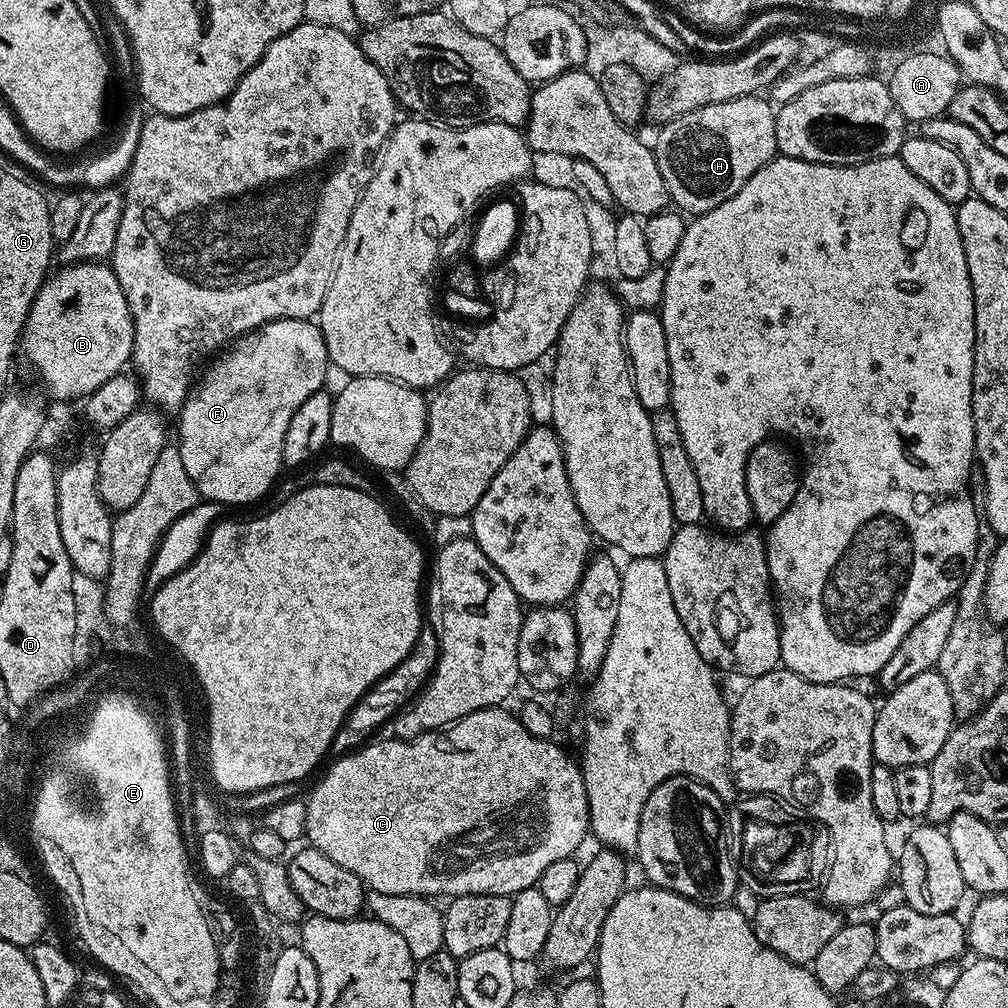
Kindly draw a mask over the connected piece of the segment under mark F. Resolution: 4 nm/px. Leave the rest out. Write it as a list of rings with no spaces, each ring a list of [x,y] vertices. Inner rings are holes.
[[[311,319],[271,320],[253,332],[245,332],[236,337],[231,341],[230,347],[221,351],[216,358],[205,370],[204,377],[201,380],[199,377],[198,383],[189,391],[188,398],[178,413],[178,447],[182,464],[205,501],[216,501],[221,506],[252,504],[271,490],[276,475],[282,469],[286,426],[290,426],[294,410],[298,410],[298,406],[302,406],[302,402],[306,402],[310,394],[325,387],[324,375],[330,369],[326,342],[319,323]]]

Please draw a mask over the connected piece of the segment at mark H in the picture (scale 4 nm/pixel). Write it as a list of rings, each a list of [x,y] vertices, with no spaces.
[[[755,94],[716,101],[659,125],[660,133],[656,136],[656,144],[654,143],[658,170],[662,170],[662,182],[666,182],[669,201],[681,213],[699,214],[714,210],[714,206],[738,194],[738,190],[746,186],[748,179],[777,155],[776,112],[773,105],[762,97],[763,95]]]

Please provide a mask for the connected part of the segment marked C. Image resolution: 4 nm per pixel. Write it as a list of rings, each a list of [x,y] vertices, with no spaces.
[[[497,706],[495,708],[483,708],[474,714],[470,714],[466,718],[457,720],[454,724],[449,724],[446,730],[437,730],[435,732],[426,732],[423,736],[415,736],[413,740],[402,740],[399,738],[391,738],[392,740],[380,740],[377,744],[368,744],[365,748],[357,747],[355,750],[349,751],[345,755],[341,755],[336,760],[337,764],[325,774],[320,780],[320,785],[312,792],[312,797],[307,797],[304,805],[304,836],[307,843],[311,847],[321,851],[330,861],[337,863],[338,866],[345,867],[346,870],[352,871],[358,876],[361,882],[367,886],[371,891],[381,892],[382,894],[390,895],[406,895],[418,896],[423,898],[435,898],[440,895],[443,898],[451,898],[453,896],[510,896],[513,897],[517,892],[526,890],[527,888],[535,888],[539,885],[540,875],[546,870],[544,864],[550,866],[548,863],[548,848],[542,848],[542,844],[548,838],[548,806],[546,806],[546,786],[542,788],[542,784],[536,784],[536,780],[540,780],[540,764],[548,764],[548,746],[552,748],[559,744],[553,739],[543,740],[538,742],[538,738],[534,738],[534,734],[527,732],[522,726],[522,722],[515,715],[512,716],[508,712],[503,712],[503,707]]]

